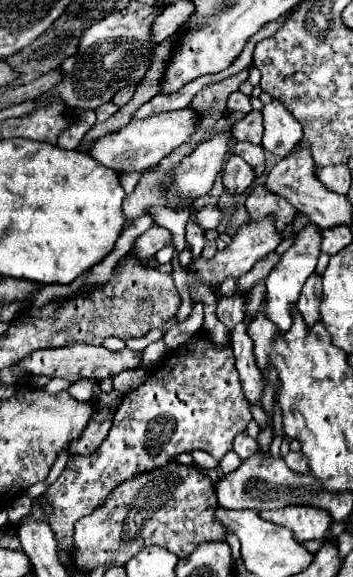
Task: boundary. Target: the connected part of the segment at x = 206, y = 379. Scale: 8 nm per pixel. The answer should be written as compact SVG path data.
M198 330L188 342L170 350L160 366L160 374L164 376L162 380L146 380L128 392L100 448L92 456L72 456L62 476L50 484L46 492L48 502L54 506L50 528L66 552L72 550L74 522L100 506L114 486L146 470L160 468L176 454L196 448L222 460L222 456L232 450L234 436L244 432L252 420L250 404L242 394L234 368L230 344L214 344L204 330Z

